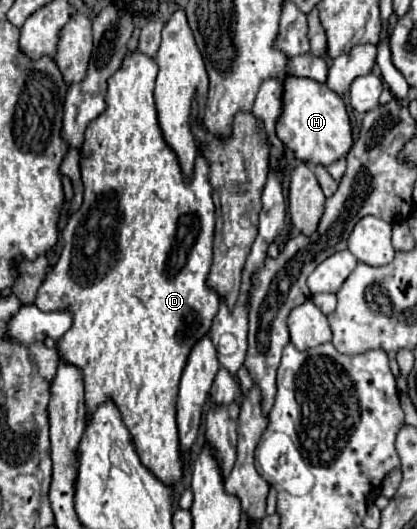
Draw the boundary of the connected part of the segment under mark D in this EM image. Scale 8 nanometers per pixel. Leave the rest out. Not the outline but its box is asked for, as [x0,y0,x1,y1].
[35,51,219,487]

